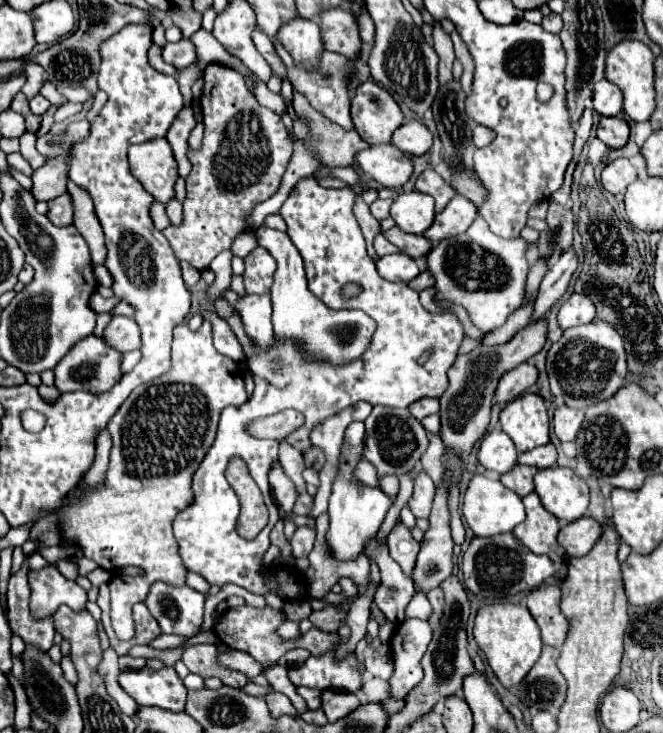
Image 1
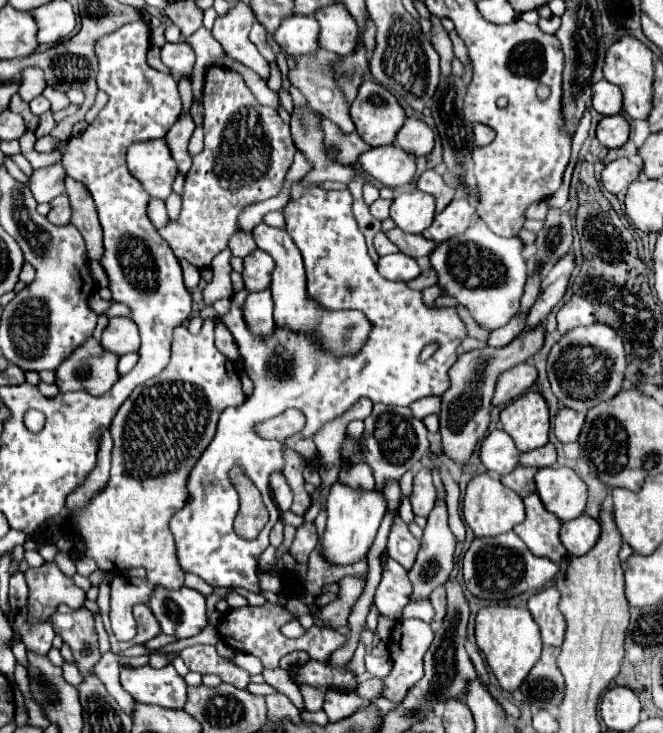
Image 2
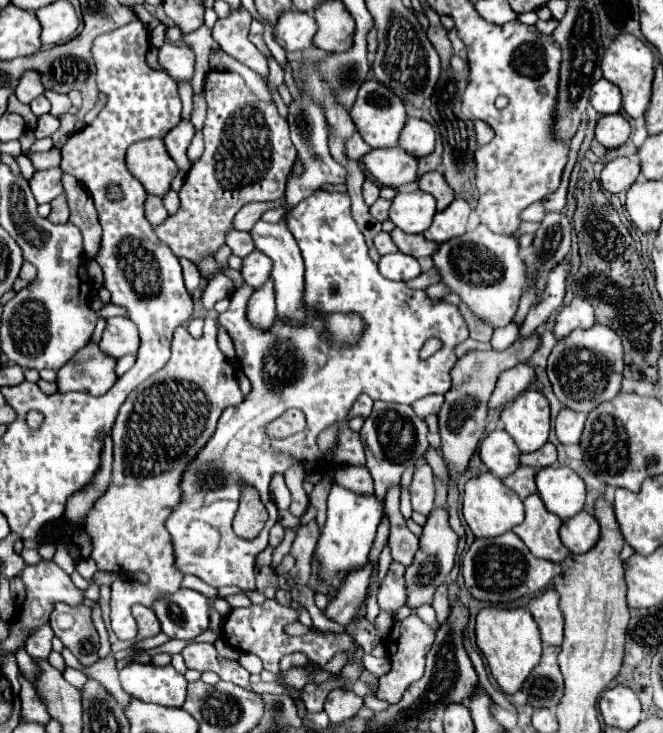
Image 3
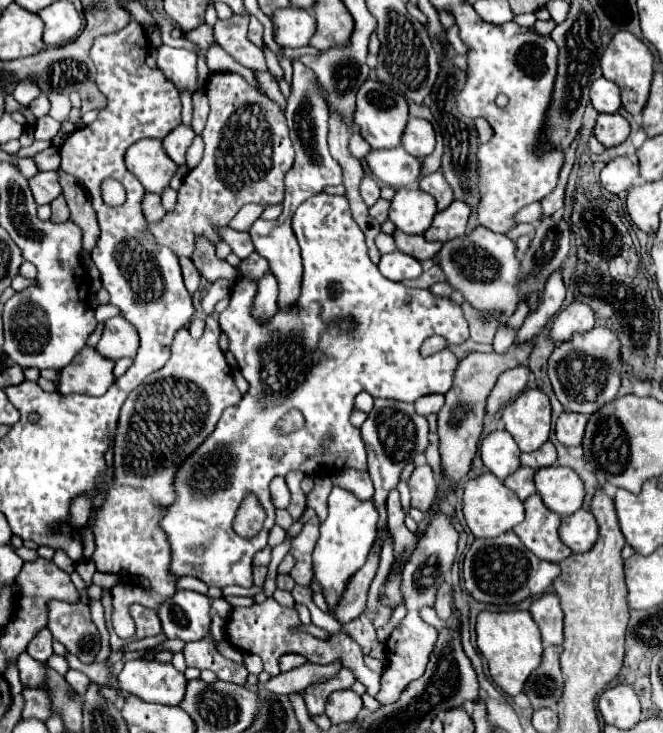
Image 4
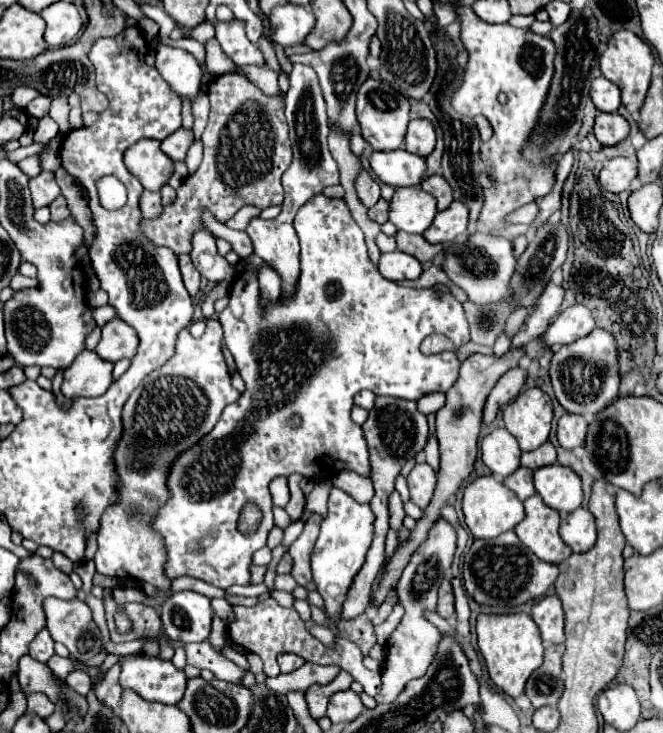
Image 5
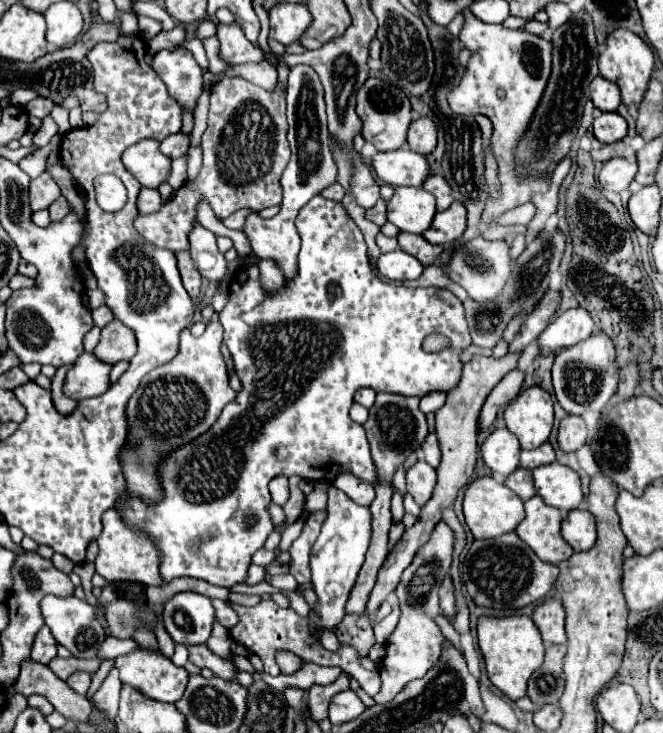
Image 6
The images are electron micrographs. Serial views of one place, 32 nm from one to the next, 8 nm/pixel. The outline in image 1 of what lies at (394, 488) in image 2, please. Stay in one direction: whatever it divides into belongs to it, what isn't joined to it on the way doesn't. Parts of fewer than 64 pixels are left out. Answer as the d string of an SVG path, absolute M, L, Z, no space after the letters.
M384 476L384 478L380 478L380 480L378 480L378 486L380 486L386 494L390 494L390 496L396 496L396 494L398 494L398 478L396 478L396 476Z

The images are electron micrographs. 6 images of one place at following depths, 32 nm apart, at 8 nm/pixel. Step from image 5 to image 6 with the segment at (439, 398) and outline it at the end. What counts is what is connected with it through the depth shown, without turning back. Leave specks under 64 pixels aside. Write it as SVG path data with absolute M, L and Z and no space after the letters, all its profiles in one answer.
M430 392L428 396L420 398L420 410L422 410L424 414L436 412L438 408L444 406L444 400L446 400L446 394L444 394L444 392Z

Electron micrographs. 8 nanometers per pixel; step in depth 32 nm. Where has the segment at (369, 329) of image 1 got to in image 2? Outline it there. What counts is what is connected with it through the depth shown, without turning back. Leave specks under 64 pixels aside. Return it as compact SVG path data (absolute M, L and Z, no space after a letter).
M258 224L252 230L252 234L254 234L258 248L268 252L276 262L276 268L272 274L272 298L274 298L276 330L310 334L314 344L320 350L324 350L336 358L358 354L362 350L362 344L366 344L366 340L370 336L372 322L368 318L364 318L362 312L358 312L358 310L338 310L338 312L326 310L322 304L318 304L314 298L308 296L302 256L300 256L300 250L296 248L296 244L292 242L292 238L286 230Z

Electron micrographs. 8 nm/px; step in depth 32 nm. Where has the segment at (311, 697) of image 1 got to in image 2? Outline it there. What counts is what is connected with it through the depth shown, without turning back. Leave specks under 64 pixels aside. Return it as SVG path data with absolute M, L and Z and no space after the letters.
M300 686L300 692L302 692L302 698L304 698L306 710L310 710L310 712L322 710L322 702L324 702L324 694L326 694L326 690L328 690L328 688L312 688L312 686Z

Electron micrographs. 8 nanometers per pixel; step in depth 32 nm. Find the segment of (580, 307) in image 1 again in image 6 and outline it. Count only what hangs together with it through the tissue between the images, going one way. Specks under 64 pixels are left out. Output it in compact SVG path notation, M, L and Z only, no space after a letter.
M570 308L562 312L538 338L542 346L542 354L556 354L562 348L568 348L594 332L592 318L586 308Z

